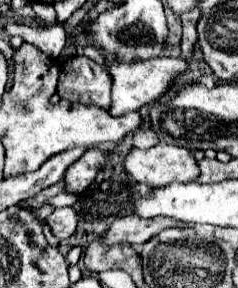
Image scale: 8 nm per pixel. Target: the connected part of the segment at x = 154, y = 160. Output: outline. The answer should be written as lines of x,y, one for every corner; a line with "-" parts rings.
156,144
148,150
132,148
124,158
124,170
146,186
192,182
198,178
198,166
188,148
166,144

